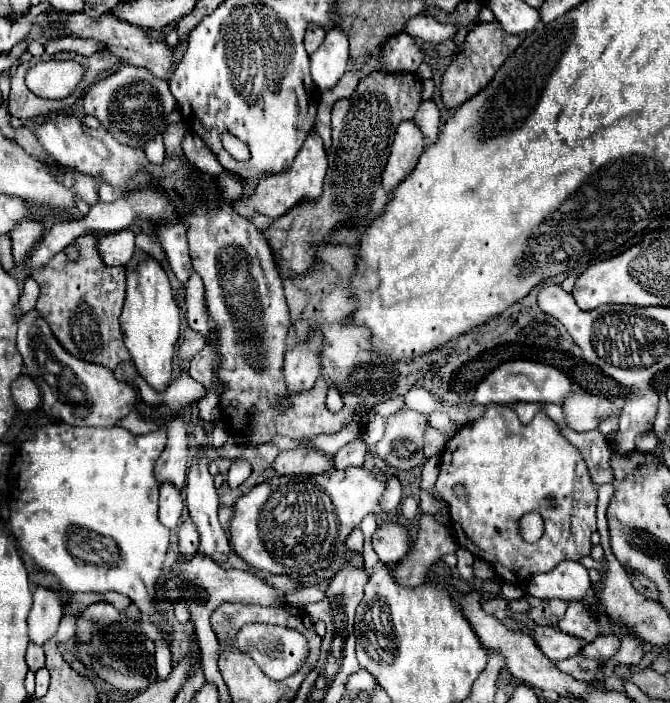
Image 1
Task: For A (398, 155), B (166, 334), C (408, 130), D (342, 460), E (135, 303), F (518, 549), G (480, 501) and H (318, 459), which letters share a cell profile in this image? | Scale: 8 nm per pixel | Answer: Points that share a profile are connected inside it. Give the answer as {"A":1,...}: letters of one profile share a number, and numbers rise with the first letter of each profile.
{"A":1,"B":2,"C":1,"D":3,"E":2,"F":4,"G":4,"H":5}

